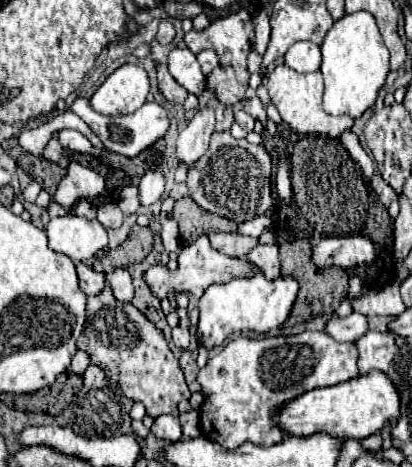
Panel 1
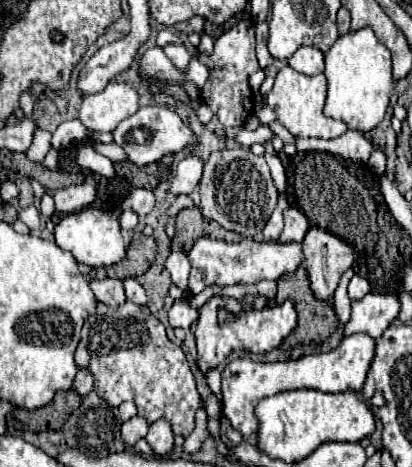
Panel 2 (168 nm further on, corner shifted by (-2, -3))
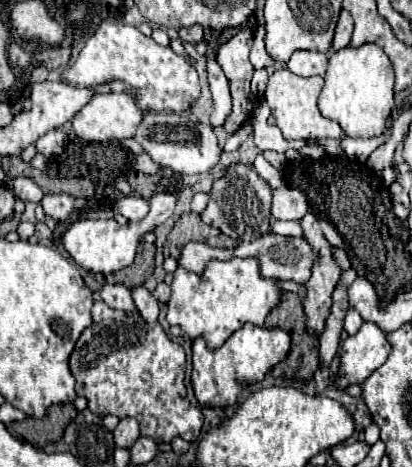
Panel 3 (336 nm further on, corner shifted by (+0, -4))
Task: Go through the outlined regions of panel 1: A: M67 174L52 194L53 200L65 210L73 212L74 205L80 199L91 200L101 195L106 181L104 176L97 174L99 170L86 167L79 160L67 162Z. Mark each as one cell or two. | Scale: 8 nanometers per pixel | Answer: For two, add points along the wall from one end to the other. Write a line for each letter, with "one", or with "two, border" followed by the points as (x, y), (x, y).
A: one

